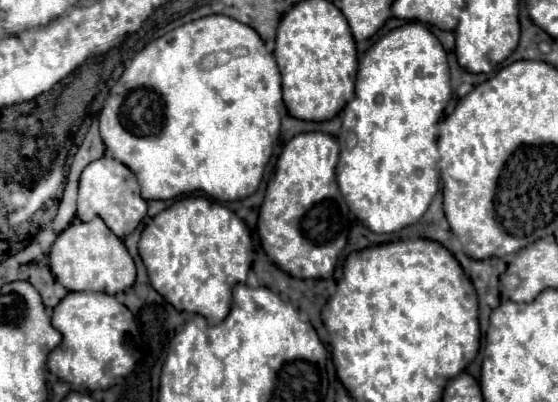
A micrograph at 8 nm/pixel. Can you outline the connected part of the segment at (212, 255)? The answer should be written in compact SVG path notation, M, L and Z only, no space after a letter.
M188 196L156 214L142 230L140 258L148 270L152 288L178 312L204 316L210 324L226 318L232 288L246 282L253 249L246 224L226 206L202 196Z

